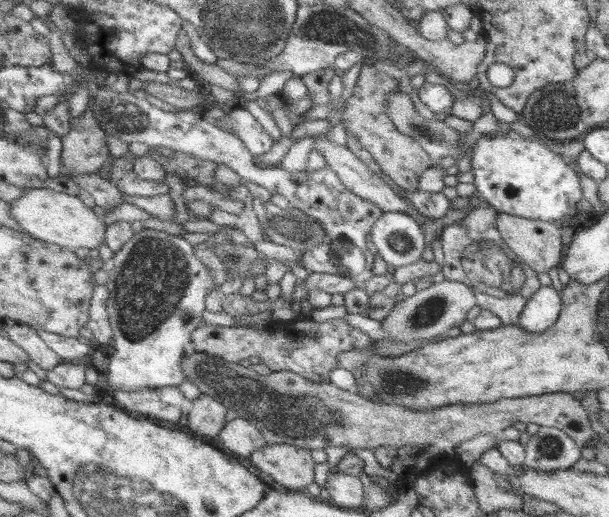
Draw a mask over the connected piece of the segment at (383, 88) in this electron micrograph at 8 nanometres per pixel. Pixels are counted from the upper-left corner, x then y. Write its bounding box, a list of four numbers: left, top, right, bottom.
[344,63,434,192]

